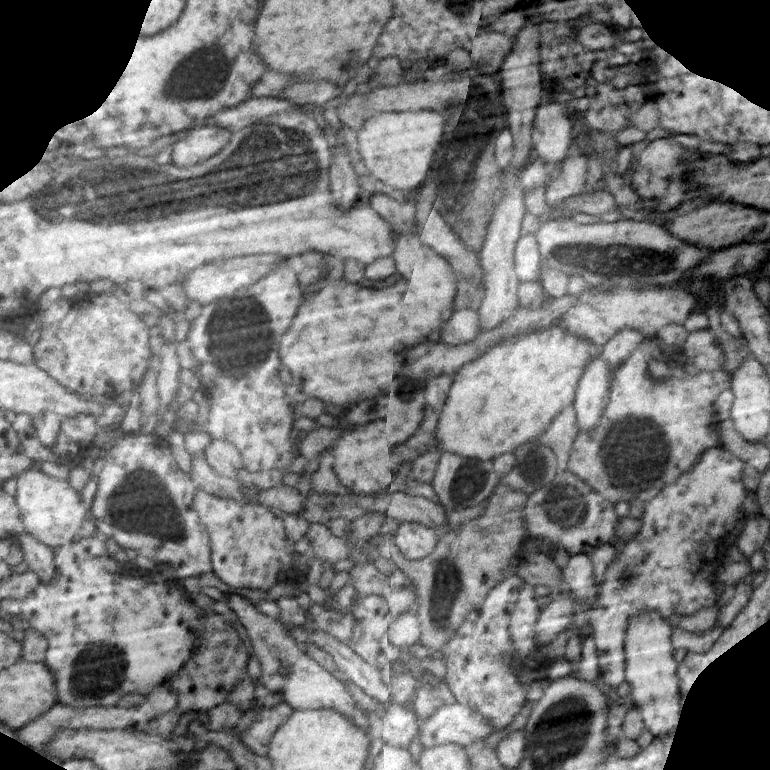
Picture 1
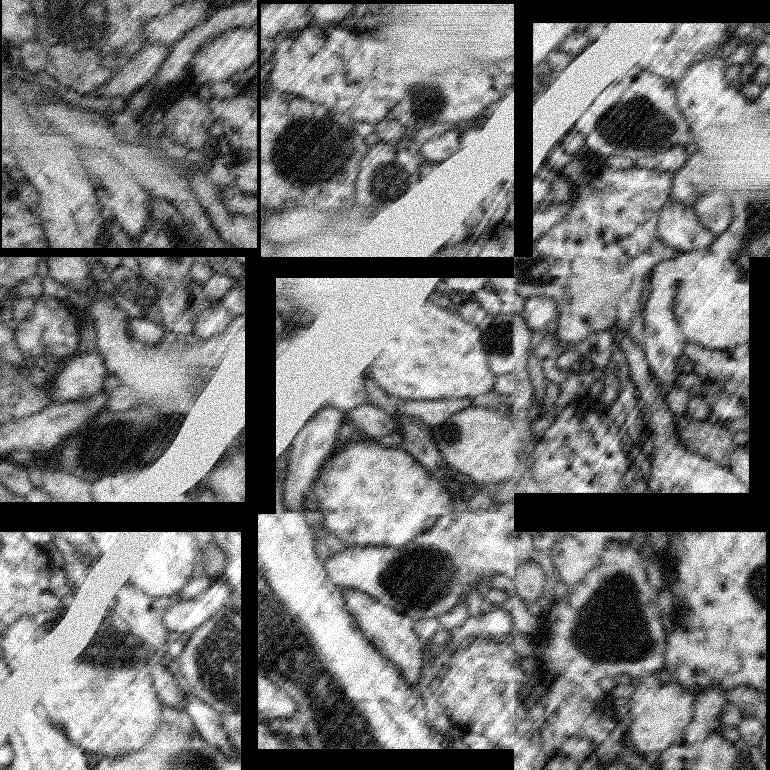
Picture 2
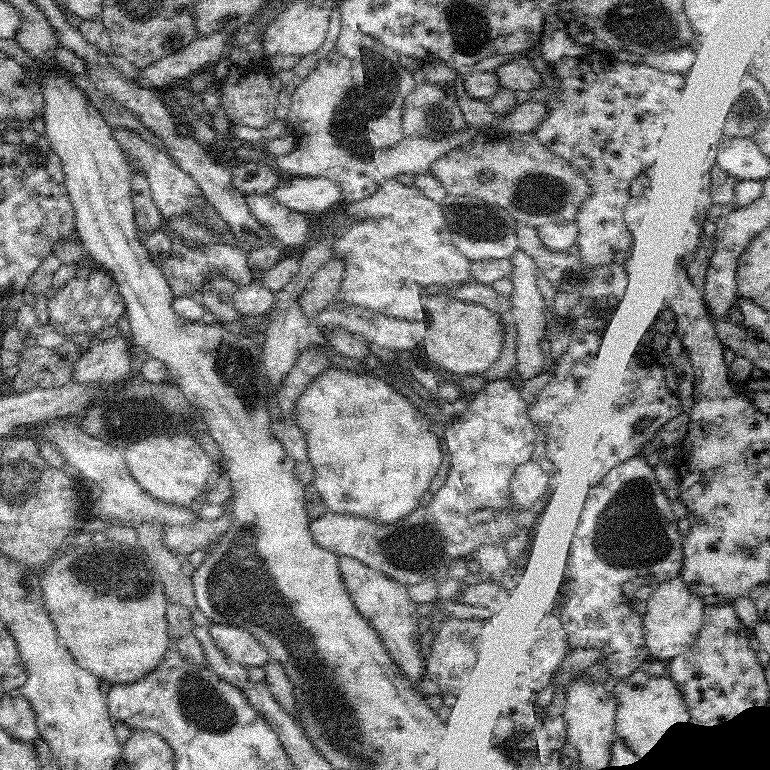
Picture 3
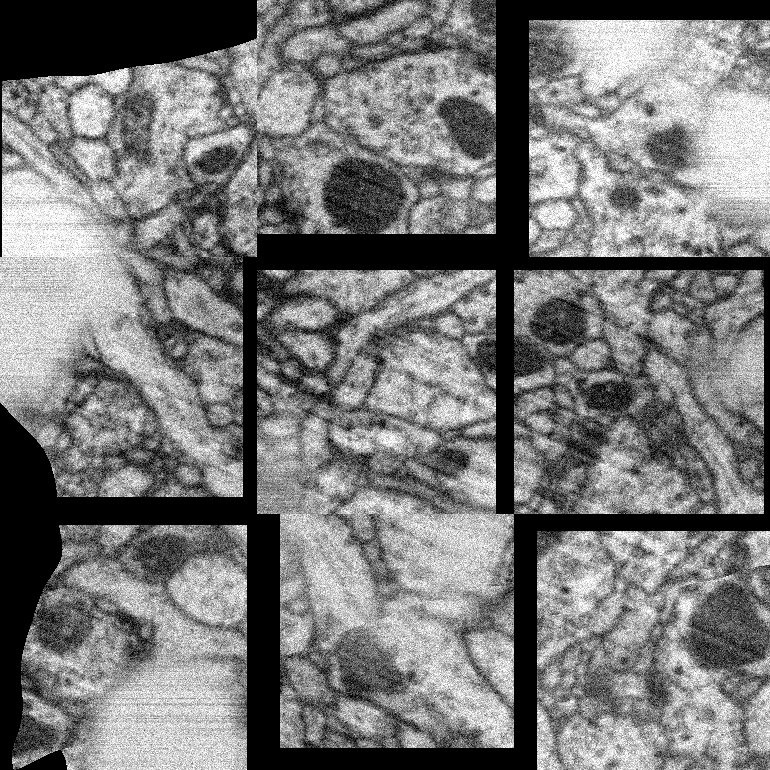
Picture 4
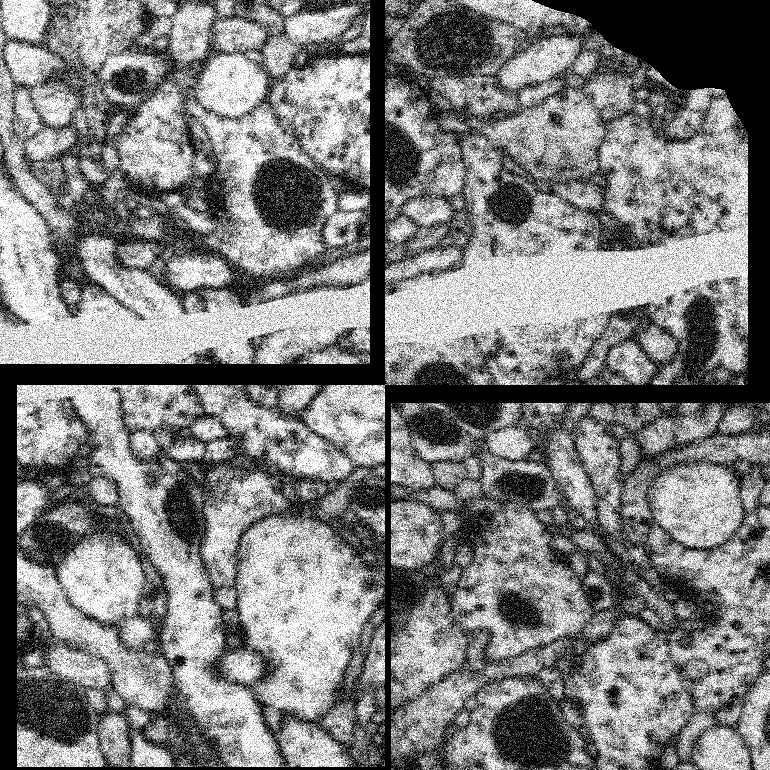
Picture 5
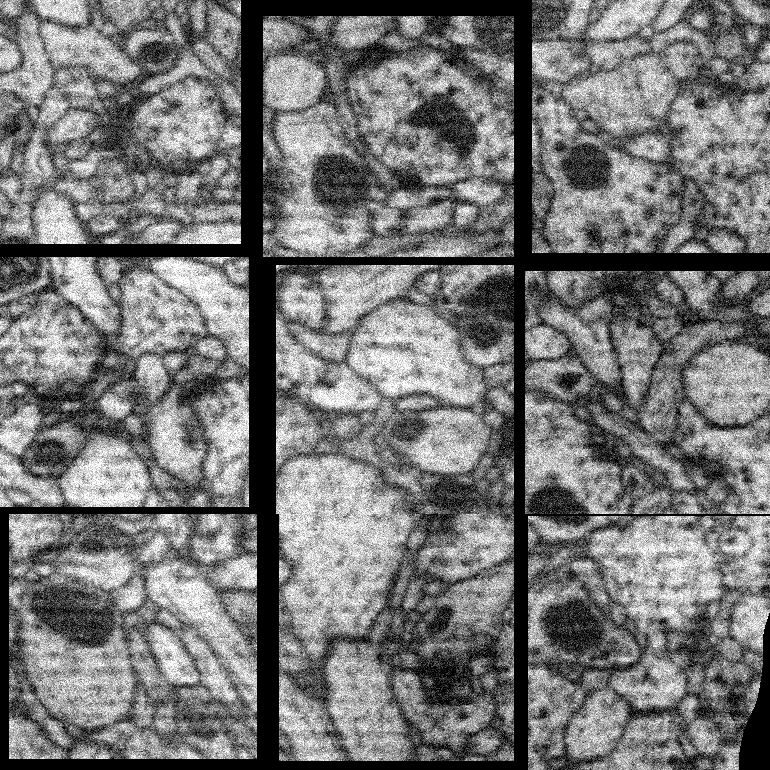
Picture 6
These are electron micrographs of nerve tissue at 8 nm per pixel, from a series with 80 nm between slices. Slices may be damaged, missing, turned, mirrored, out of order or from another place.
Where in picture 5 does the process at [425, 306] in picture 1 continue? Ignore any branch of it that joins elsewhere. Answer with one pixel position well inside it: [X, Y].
[304, 599]

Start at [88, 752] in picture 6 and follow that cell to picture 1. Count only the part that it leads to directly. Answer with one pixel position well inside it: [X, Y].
[160, 9]

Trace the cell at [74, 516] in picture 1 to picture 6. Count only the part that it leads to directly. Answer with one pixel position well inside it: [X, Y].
[593, 732]

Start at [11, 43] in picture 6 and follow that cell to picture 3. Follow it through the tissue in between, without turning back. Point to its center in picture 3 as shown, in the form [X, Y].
[1, 20]

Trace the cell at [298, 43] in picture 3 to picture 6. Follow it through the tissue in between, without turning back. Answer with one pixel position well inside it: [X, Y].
[290, 84]

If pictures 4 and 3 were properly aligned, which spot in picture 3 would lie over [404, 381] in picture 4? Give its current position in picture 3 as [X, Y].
[386, 272]

